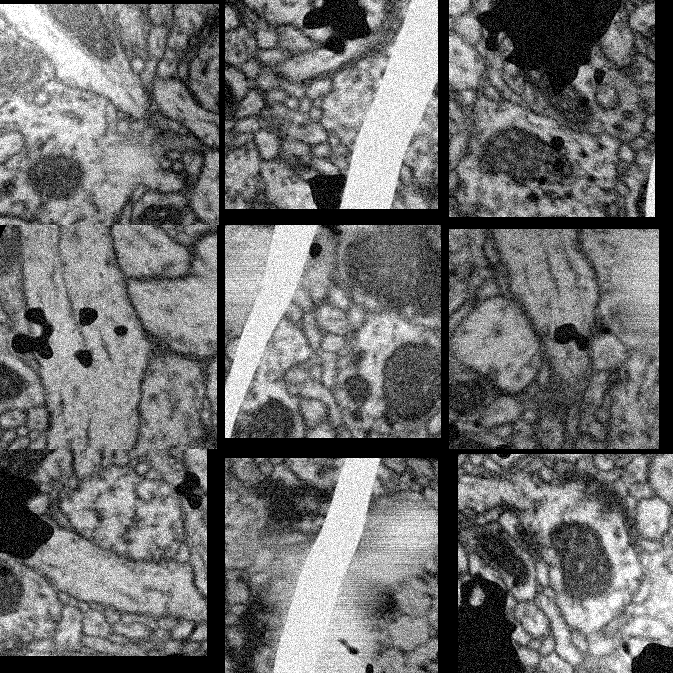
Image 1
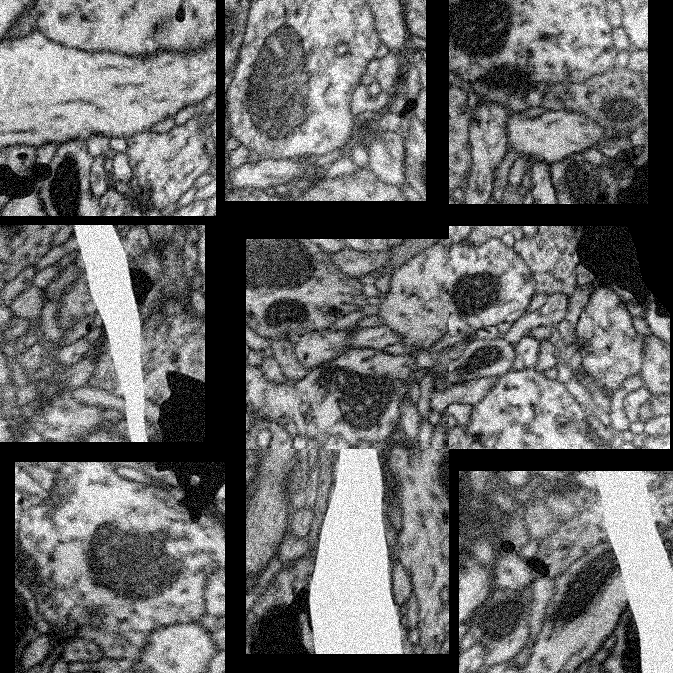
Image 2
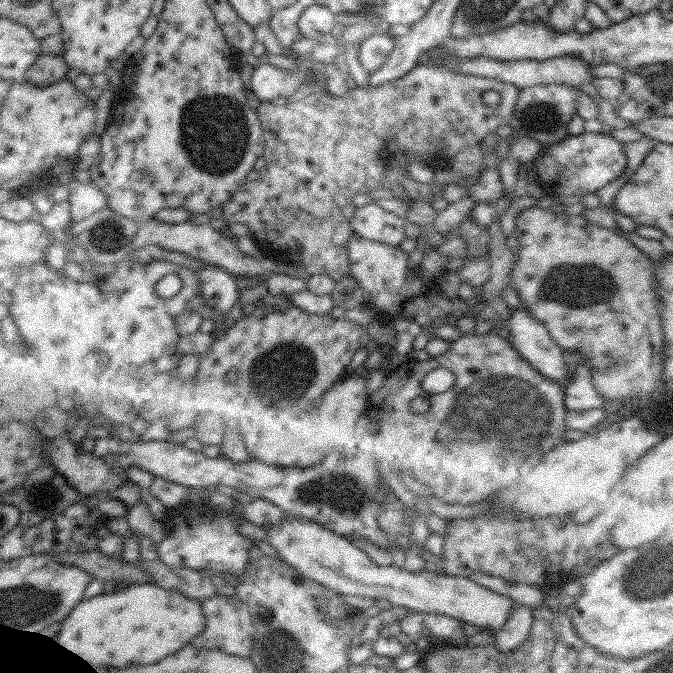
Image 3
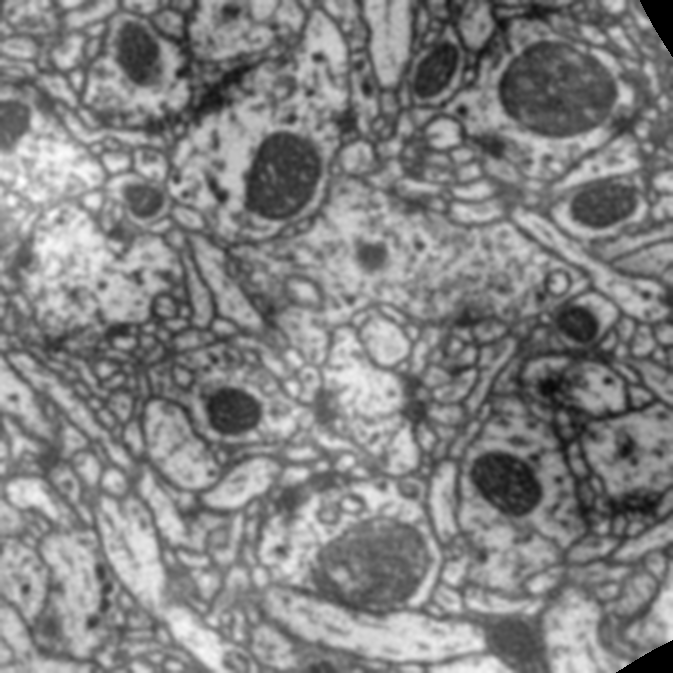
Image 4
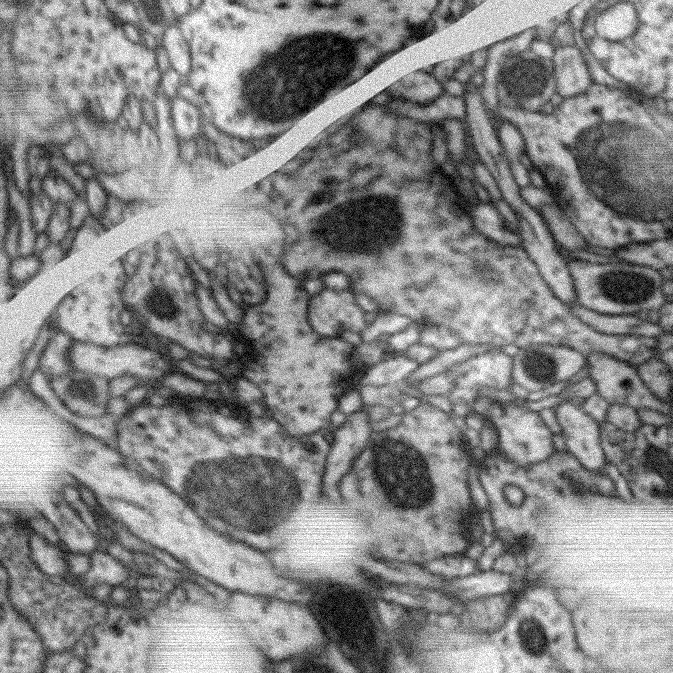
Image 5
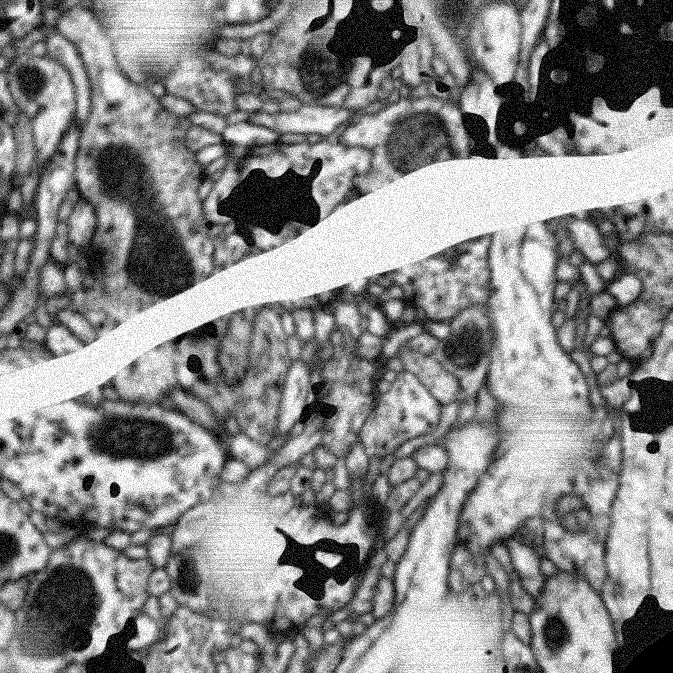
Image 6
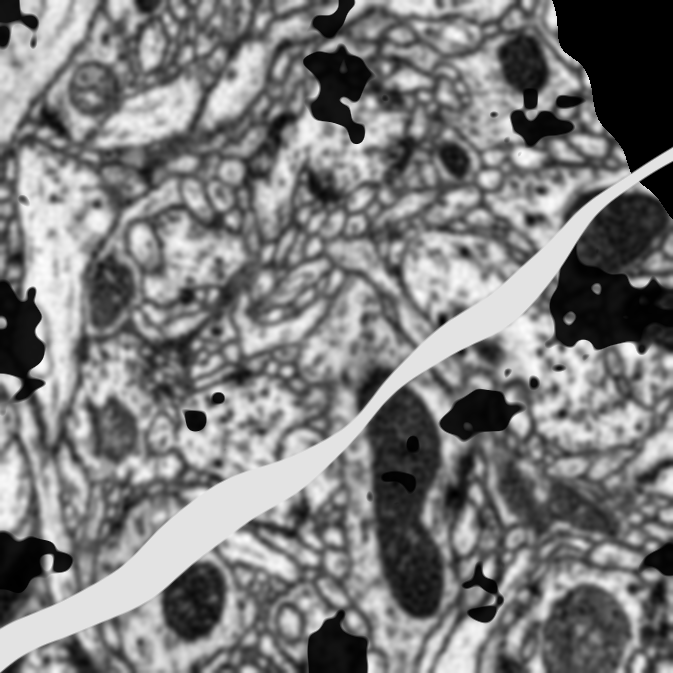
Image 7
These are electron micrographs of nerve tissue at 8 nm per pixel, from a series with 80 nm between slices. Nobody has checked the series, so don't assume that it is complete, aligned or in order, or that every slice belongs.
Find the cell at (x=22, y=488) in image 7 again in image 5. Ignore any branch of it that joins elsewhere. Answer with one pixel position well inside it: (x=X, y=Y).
(x=287, y=631)

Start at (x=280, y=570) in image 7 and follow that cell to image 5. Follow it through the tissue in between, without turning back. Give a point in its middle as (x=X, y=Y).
(x=349, y=440)

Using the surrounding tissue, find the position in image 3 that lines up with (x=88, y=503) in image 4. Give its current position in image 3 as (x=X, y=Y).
(x=242, y=534)

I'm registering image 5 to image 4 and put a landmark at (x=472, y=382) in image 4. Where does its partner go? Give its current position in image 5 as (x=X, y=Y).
(x=407, y=373)

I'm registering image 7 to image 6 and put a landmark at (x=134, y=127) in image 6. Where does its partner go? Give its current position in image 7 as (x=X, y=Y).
(x=393, y=616)

